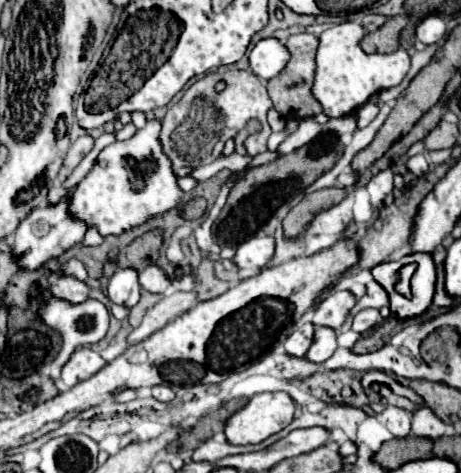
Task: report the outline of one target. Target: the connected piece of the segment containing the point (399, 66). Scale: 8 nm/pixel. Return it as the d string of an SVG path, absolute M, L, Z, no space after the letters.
M346 21L320 33L320 47L316 53L316 77L312 93L322 103L324 113L330 117L344 117L350 111L362 107L370 95L398 85L410 67L406 49L390 54L368 54L362 51L360 41L364 36L358 23Z

